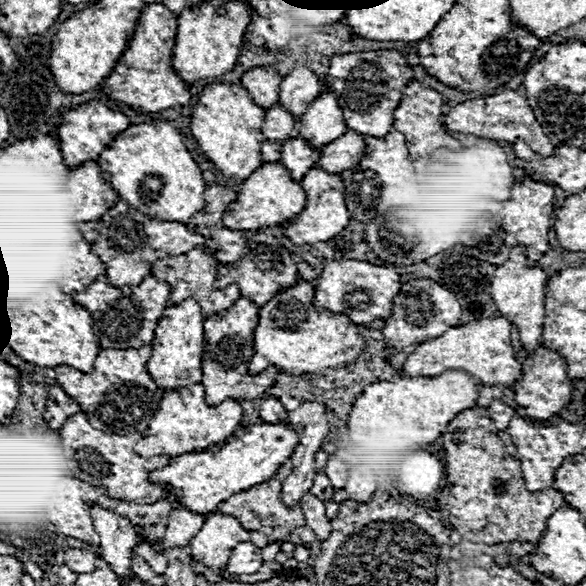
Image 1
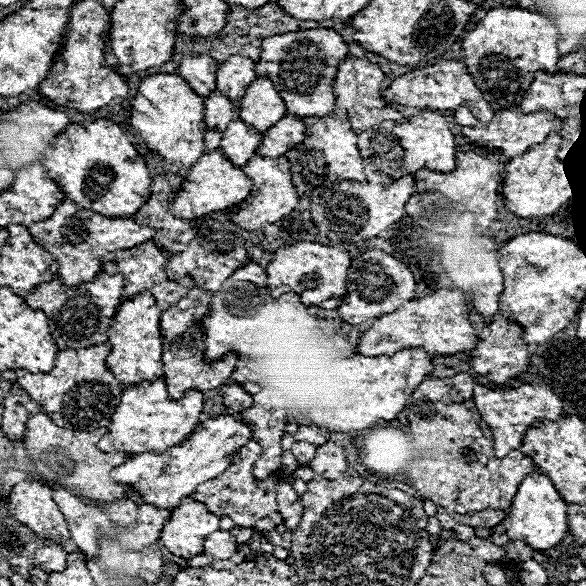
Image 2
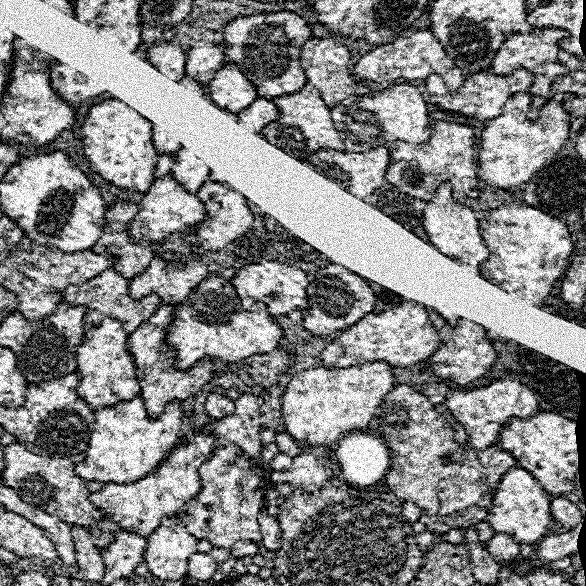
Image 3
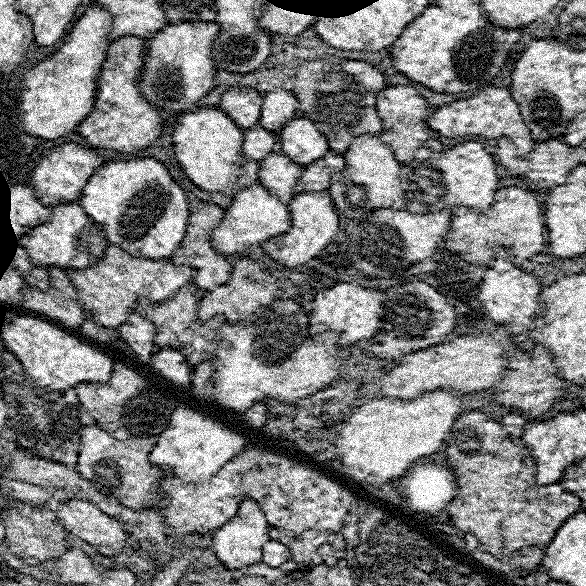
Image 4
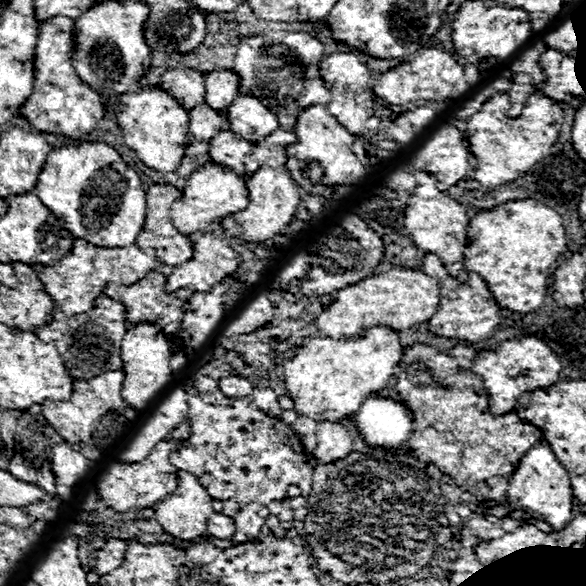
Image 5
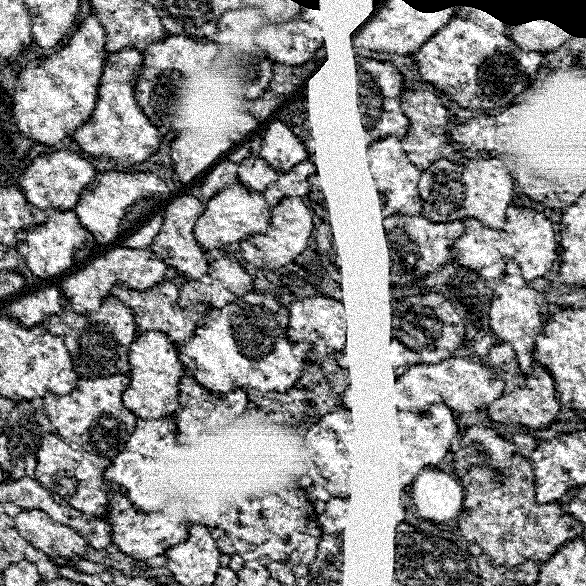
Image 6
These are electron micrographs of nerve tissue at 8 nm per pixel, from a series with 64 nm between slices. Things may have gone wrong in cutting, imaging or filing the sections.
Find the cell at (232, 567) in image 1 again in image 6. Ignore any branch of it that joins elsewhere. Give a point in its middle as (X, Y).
(226, 579)

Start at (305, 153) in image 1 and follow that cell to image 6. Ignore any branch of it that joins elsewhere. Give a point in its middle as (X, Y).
(255, 173)

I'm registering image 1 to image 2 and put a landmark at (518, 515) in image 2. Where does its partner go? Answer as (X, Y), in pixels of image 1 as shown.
(544, 549)

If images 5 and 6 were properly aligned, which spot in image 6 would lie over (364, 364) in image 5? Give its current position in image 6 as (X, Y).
(427, 438)

